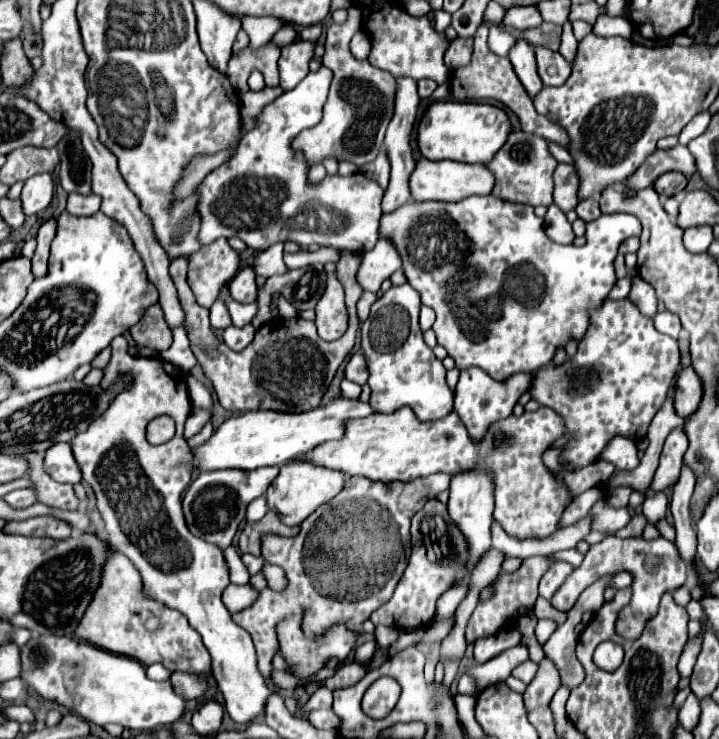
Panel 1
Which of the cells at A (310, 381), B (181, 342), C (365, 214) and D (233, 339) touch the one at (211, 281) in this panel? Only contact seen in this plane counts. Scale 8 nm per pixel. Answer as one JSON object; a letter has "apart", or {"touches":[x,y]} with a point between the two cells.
{"A":{"touches":[191,288]},"B":"apart","C":{"touches":[215,240]},"D":"apart"}

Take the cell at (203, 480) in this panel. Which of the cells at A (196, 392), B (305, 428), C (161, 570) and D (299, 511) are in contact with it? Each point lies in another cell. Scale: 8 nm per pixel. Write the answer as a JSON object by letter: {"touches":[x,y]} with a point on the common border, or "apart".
{"A":"apart","B":{"touches":[239,469]},"C":{"touches":[187,524]},"D":{"touches":[272,481]}}

